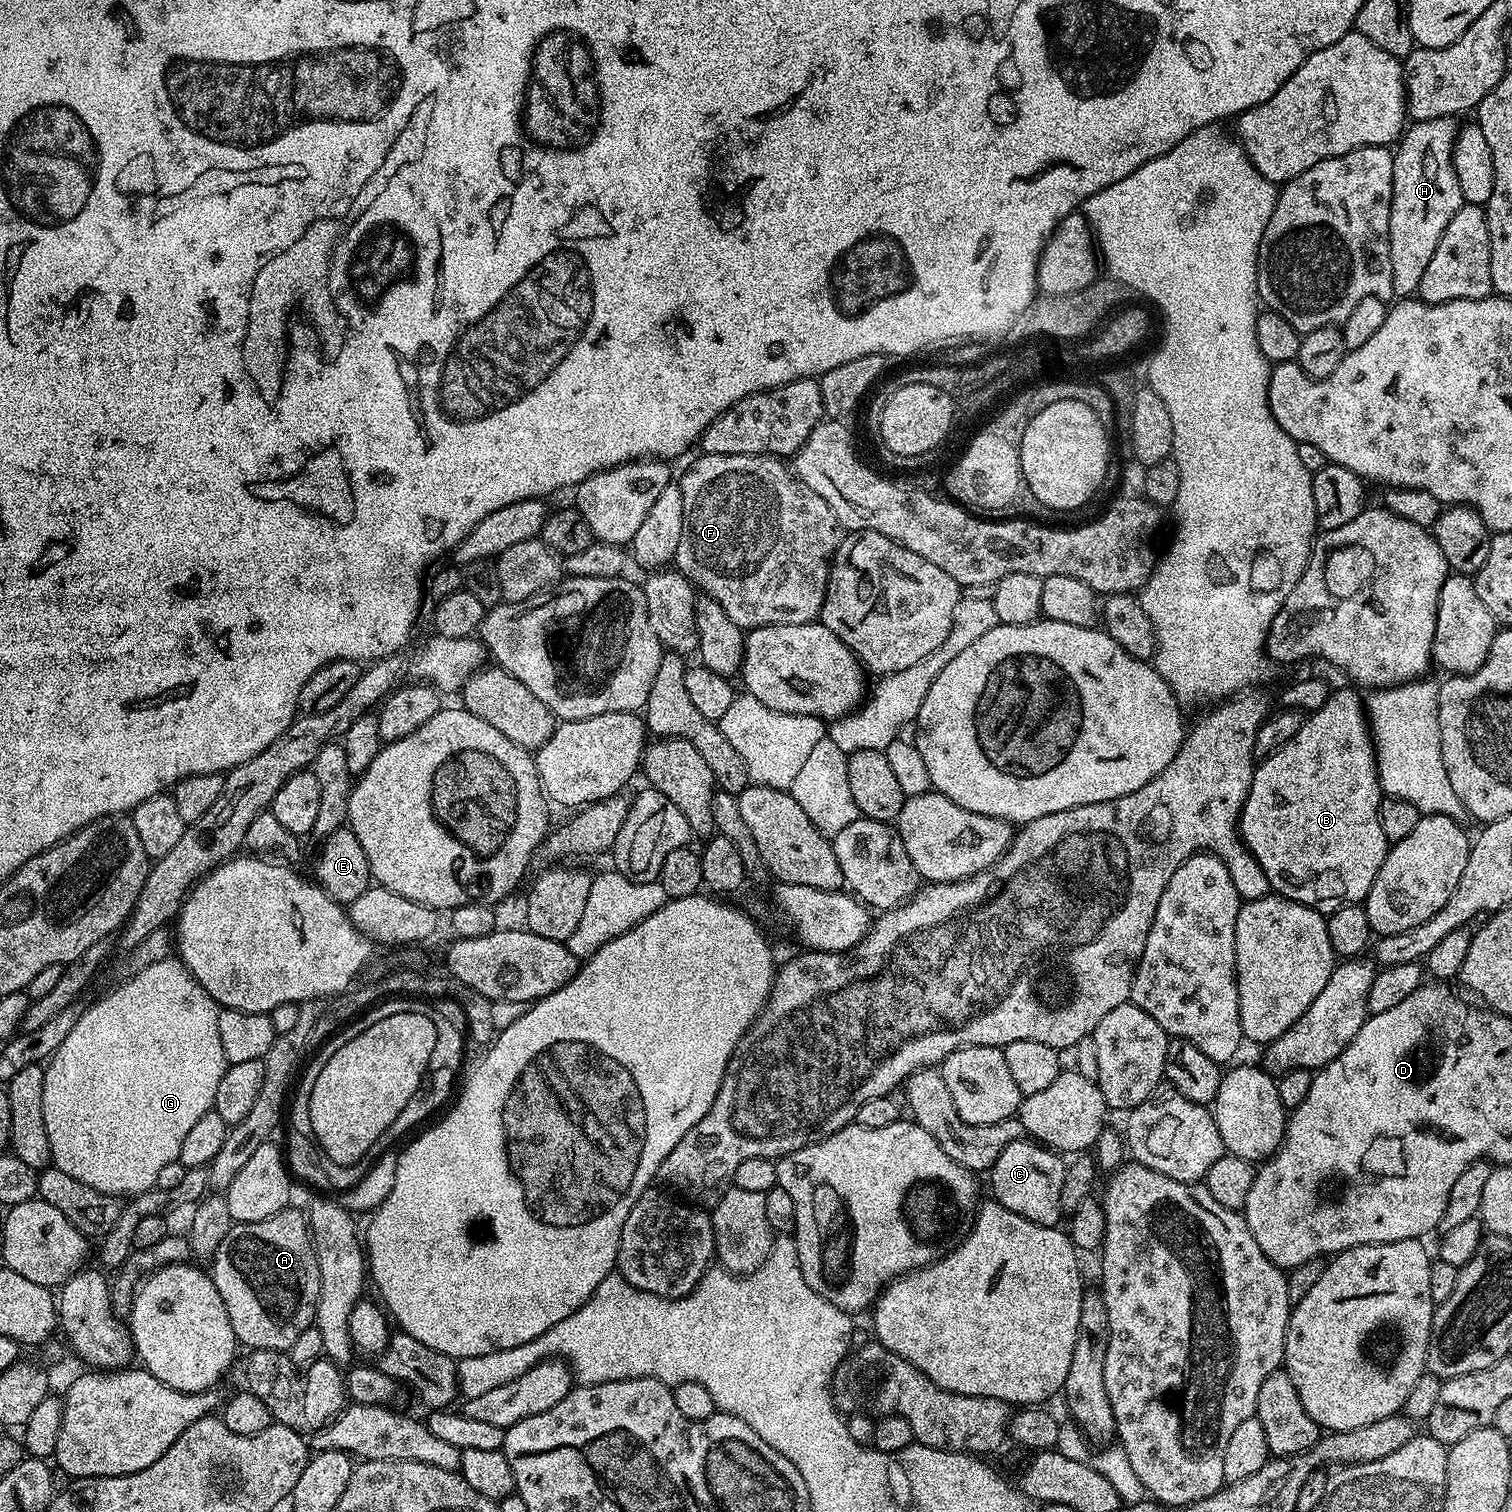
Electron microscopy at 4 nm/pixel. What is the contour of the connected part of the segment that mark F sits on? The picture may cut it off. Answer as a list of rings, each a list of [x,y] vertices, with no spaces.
[[[700,454],[678,480],[684,517],[675,567],[745,630],[771,624],[813,623],[824,605],[832,558],[842,539],[840,523],[826,498],[818,498],[784,464],[783,459],[770,455]]]

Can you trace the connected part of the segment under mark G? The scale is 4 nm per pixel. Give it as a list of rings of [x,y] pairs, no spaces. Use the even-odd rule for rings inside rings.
[[[169,958],[162,962],[154,962],[154,966],[146,966],[146,970],[135,973],[128,979],[132,980],[126,981],[121,988],[114,989],[109,996],[102,997],[97,1004],[89,1003],[85,1007],[82,1018],[78,1018],[78,1026],[70,1030],[66,1042],[62,1042],[62,1046],[58,1046],[56,1053],[47,1061],[42,1090],[46,1138],[50,1138],[54,1167],[65,1174],[70,1174],[70,1178],[78,1178],[78,1182],[94,1190],[117,1198],[131,1198],[139,1195],[140,1192],[152,1190],[157,1187],[159,1180],[156,1179],[163,1174],[164,1168],[179,1161],[182,1141],[186,1139],[188,1131],[194,1127],[194,1122],[198,1122],[202,1114],[213,1111],[214,1094],[218,1094],[218,1082],[222,1082],[222,1074],[226,1067],[222,1038],[218,1038],[218,1018],[221,1009],[179,959]]]

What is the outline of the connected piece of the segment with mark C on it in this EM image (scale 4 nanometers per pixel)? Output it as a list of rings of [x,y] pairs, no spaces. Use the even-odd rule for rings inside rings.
[[[1028,1138],[1015,1140],[1010,1142],[1010,1146],[1006,1146],[1006,1150],[1002,1150],[1002,1154],[998,1154],[990,1170],[991,1195],[999,1204],[1006,1206],[1006,1210],[1014,1210],[1014,1214],[1022,1214],[1022,1218],[1030,1218],[1030,1222],[1055,1228],[1065,1215],[1062,1206],[1062,1178],[1065,1167],[1065,1161],[1043,1144]]]

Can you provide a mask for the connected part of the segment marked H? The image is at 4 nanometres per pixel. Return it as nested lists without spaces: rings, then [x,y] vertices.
[[[1450,116],[1417,120],[1405,127],[1392,157],[1394,182],[1390,206],[1390,262],[1392,263],[1392,291],[1397,297],[1408,298],[1418,290],[1422,273],[1434,255],[1434,250],[1454,214],[1464,205],[1462,190],[1458,190],[1458,178],[1452,165],[1452,144],[1456,141],[1457,121]]]

